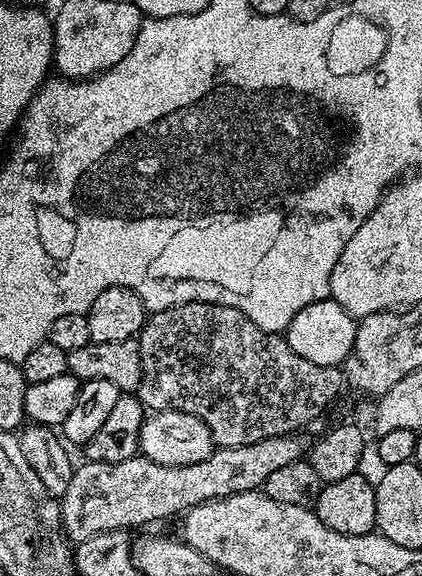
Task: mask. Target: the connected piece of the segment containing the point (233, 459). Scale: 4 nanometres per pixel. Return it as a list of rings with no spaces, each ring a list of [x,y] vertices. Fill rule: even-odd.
[[[304,434],[275,436],[262,438],[262,442],[250,442],[250,446],[234,446],[233,448],[216,448],[202,462],[190,462],[186,466],[162,466],[158,462],[148,460],[143,454],[126,458],[122,462],[94,462],[88,460],[77,467],[70,478],[70,486],[66,486],[60,500],[60,519],[67,539],[73,545],[96,536],[99,532],[117,530],[133,530],[143,524],[152,524],[155,520],[164,520],[167,516],[179,517],[189,508],[202,502],[210,502],[218,498],[226,498],[243,492],[255,492],[263,489],[266,478],[274,474],[290,462],[301,459],[309,451],[310,440]]]

